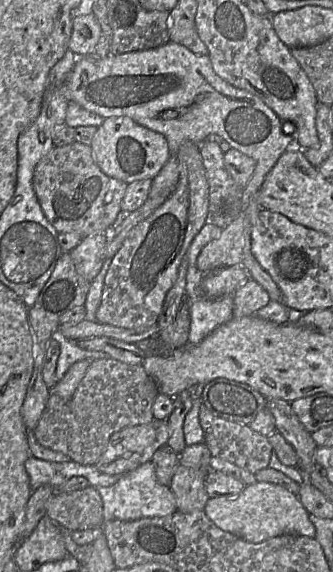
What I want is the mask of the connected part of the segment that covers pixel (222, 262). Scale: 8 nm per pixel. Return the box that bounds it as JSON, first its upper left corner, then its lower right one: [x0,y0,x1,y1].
[62,40,296,272]

